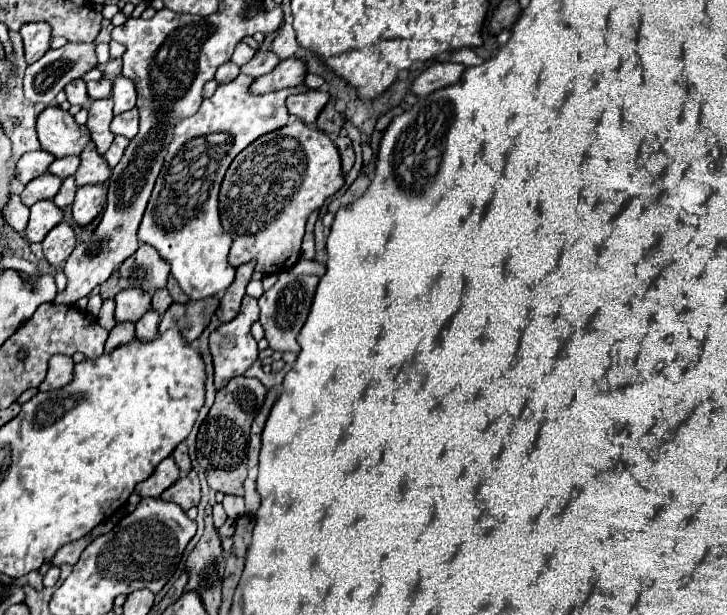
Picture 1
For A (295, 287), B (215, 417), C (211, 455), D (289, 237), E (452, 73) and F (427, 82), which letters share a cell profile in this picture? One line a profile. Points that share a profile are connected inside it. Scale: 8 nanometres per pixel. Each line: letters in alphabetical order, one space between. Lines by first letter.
A
B C
D
E F

